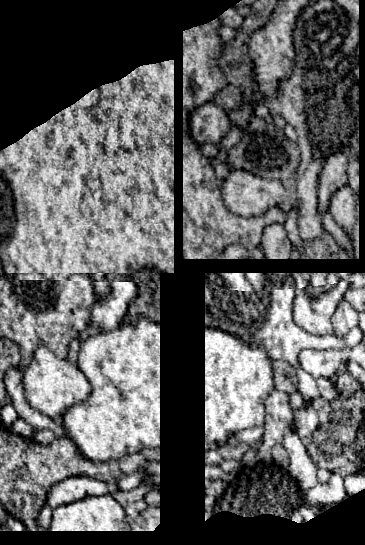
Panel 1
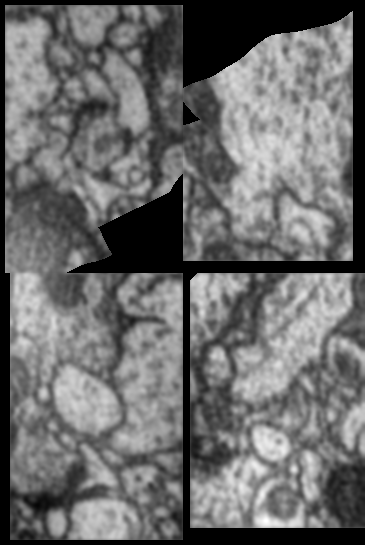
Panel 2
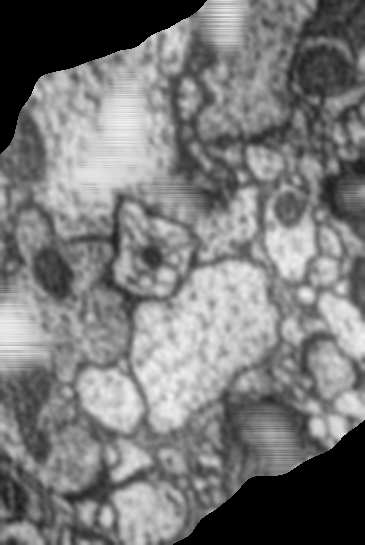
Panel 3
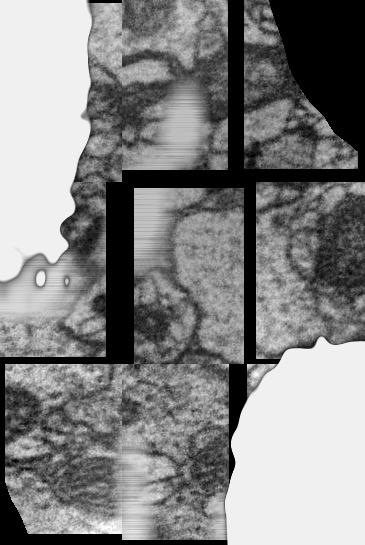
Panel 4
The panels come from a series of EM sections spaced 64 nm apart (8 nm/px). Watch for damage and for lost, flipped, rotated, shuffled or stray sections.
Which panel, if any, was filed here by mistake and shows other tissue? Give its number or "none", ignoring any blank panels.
none

